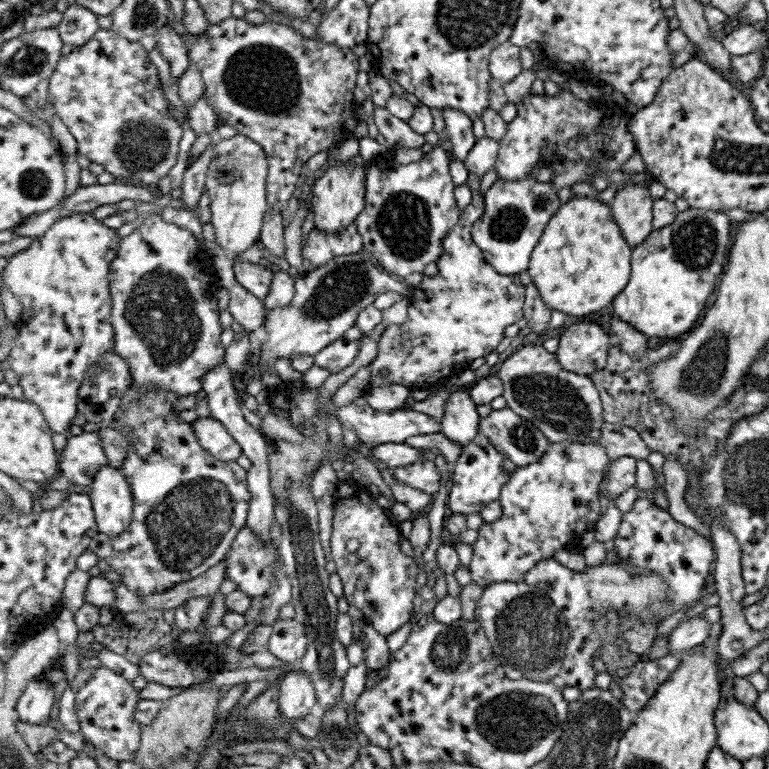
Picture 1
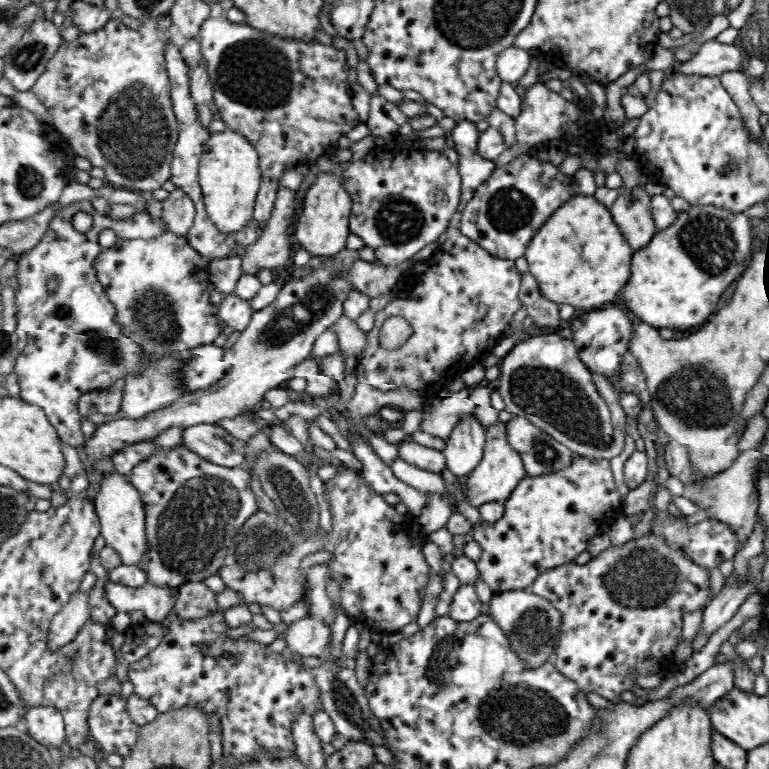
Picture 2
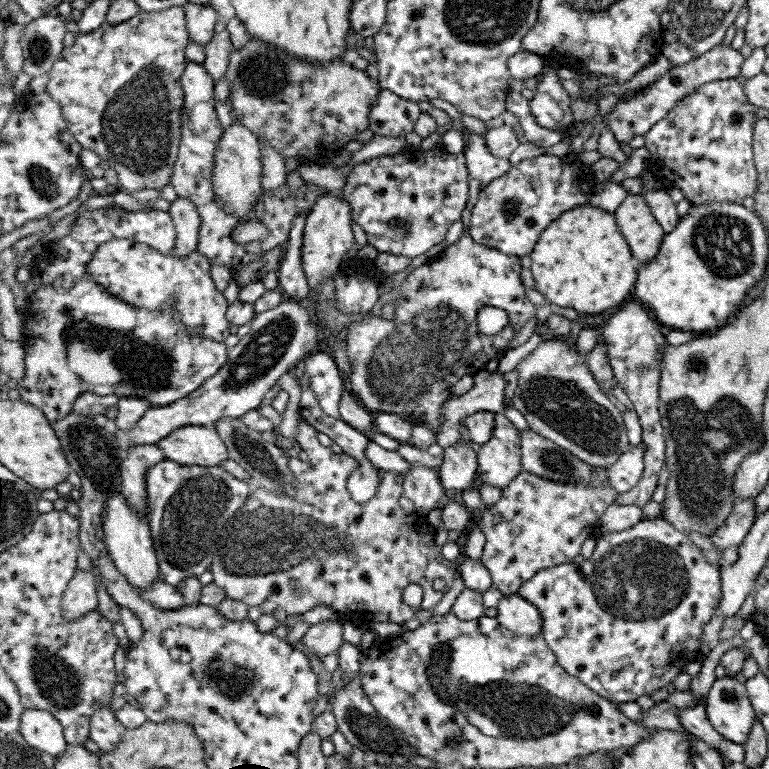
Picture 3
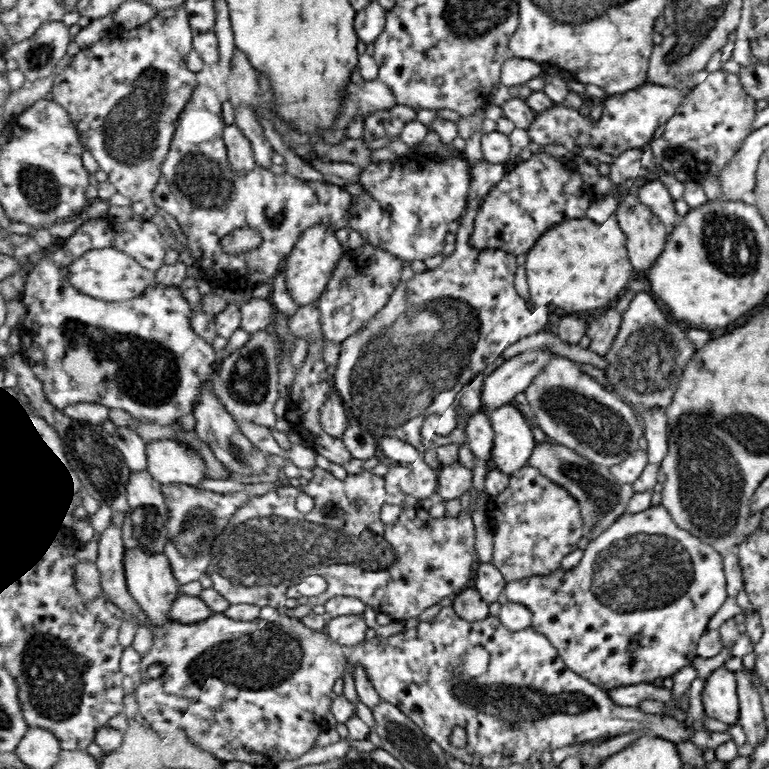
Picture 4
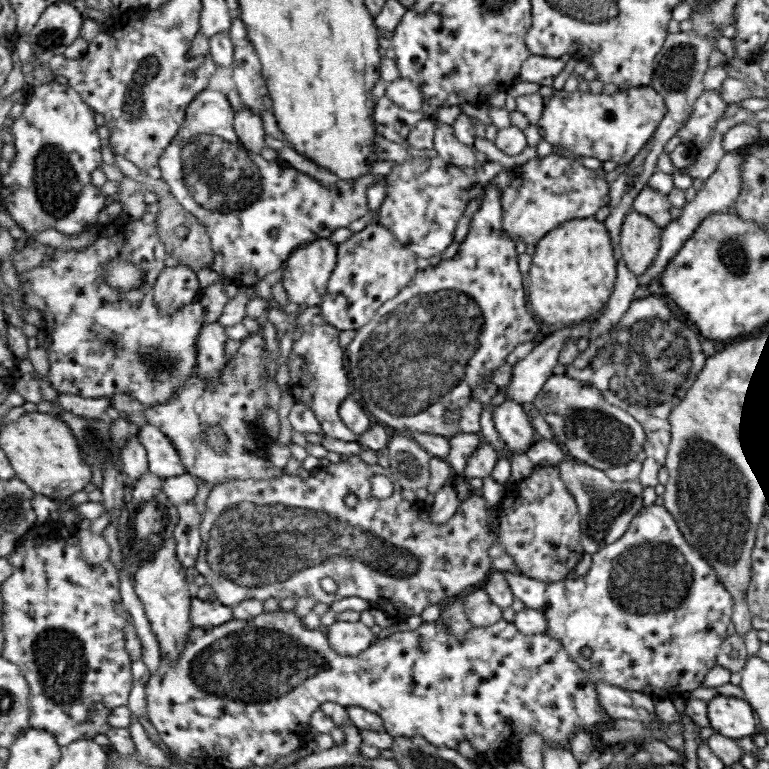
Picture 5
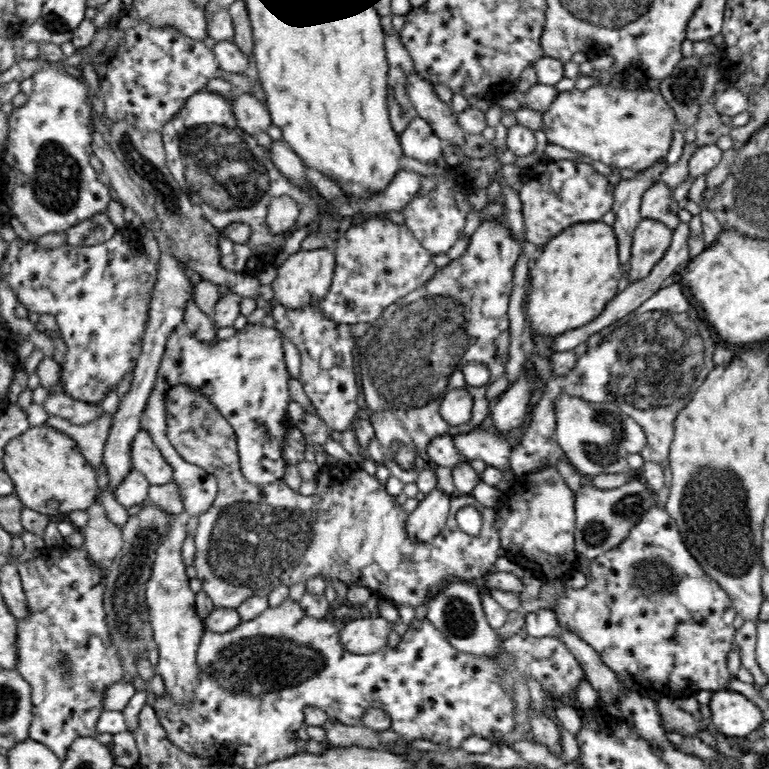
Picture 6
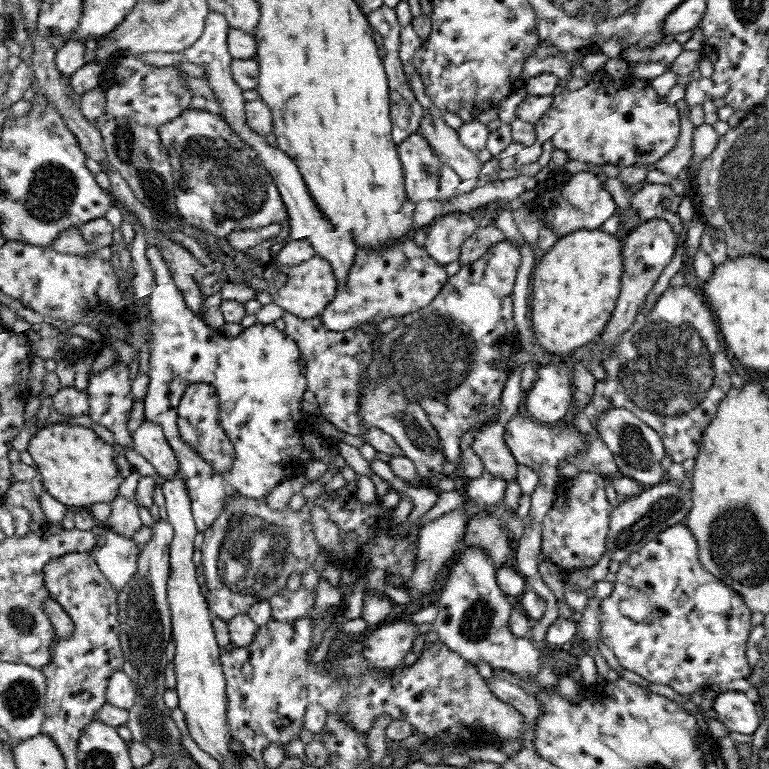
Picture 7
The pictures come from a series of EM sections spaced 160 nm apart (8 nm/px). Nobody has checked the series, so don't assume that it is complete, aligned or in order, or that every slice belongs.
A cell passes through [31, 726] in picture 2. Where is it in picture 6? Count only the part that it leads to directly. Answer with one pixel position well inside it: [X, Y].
[32, 766]

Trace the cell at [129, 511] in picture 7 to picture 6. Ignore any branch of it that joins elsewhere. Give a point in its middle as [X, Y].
[103, 541]

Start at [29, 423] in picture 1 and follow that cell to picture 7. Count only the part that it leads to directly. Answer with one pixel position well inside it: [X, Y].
[78, 469]

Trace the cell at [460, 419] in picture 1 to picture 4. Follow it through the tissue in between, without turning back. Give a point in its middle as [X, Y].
[454, 481]

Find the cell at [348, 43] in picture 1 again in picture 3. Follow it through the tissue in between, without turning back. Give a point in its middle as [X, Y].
[369, 15]

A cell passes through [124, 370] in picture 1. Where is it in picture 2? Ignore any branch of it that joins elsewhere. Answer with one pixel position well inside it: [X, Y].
[109, 402]

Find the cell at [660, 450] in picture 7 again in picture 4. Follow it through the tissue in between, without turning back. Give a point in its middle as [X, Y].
[571, 406]

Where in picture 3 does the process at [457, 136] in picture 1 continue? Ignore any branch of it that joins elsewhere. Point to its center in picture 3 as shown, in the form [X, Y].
[435, 337]

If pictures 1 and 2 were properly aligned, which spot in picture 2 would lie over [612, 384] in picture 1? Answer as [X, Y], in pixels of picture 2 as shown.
[613, 378]

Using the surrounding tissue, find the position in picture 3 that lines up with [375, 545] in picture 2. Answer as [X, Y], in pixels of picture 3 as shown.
[369, 544]

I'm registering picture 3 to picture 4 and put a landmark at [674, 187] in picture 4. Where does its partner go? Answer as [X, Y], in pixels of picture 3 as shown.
[672, 193]

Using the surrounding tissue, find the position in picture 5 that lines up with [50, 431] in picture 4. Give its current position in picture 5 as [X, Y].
[52, 422]

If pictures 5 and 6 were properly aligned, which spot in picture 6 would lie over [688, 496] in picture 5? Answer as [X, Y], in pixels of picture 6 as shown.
[685, 499]

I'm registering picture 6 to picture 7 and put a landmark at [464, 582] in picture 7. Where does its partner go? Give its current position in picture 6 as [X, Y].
[446, 581]

